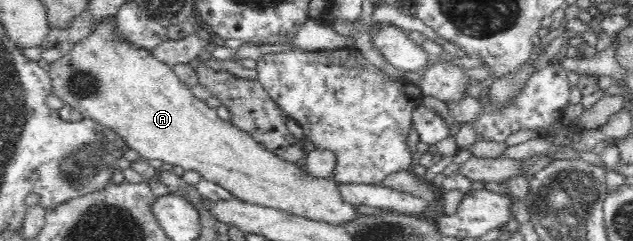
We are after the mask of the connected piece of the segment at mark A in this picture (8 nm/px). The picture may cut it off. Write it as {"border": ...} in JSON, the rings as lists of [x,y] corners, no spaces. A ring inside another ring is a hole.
{"border":[[[115,16],[103,19],[89,37],[79,40],[63,57],[50,63],[52,92],[64,104],[77,109],[83,118],[89,118],[103,127],[115,130],[125,143],[145,160],[160,159],[179,165],[184,171],[197,171],[201,179],[212,181],[228,189],[233,197],[253,205],[280,209],[313,221],[330,225],[345,225],[360,216],[355,205],[347,203],[332,178],[321,179],[307,173],[301,163],[281,159],[277,154],[257,143],[249,133],[235,127],[231,121],[217,116],[217,109],[197,99],[167,64],[157,60],[150,49],[139,48],[114,33],[118,26]]]}

